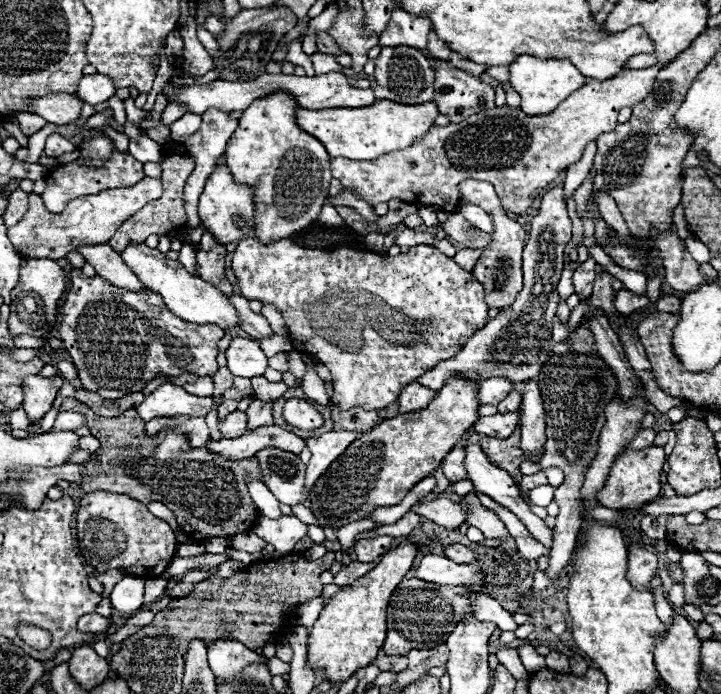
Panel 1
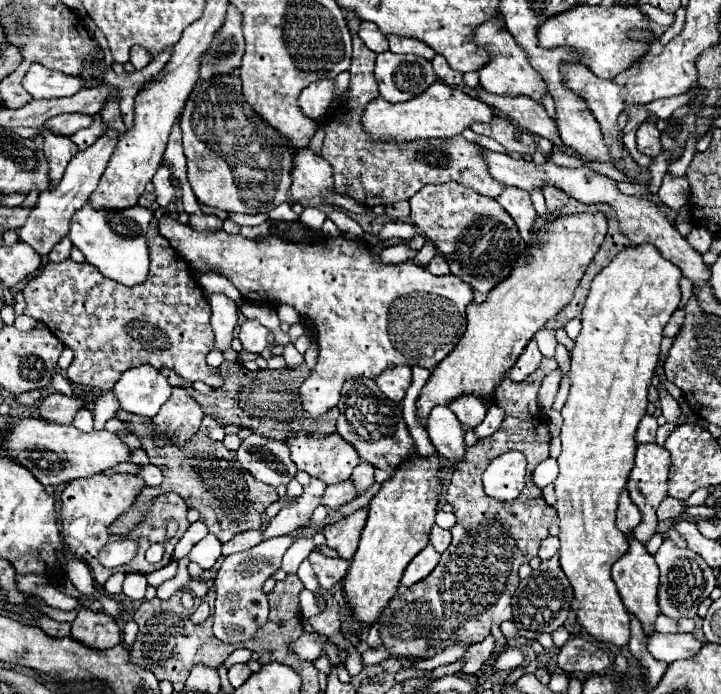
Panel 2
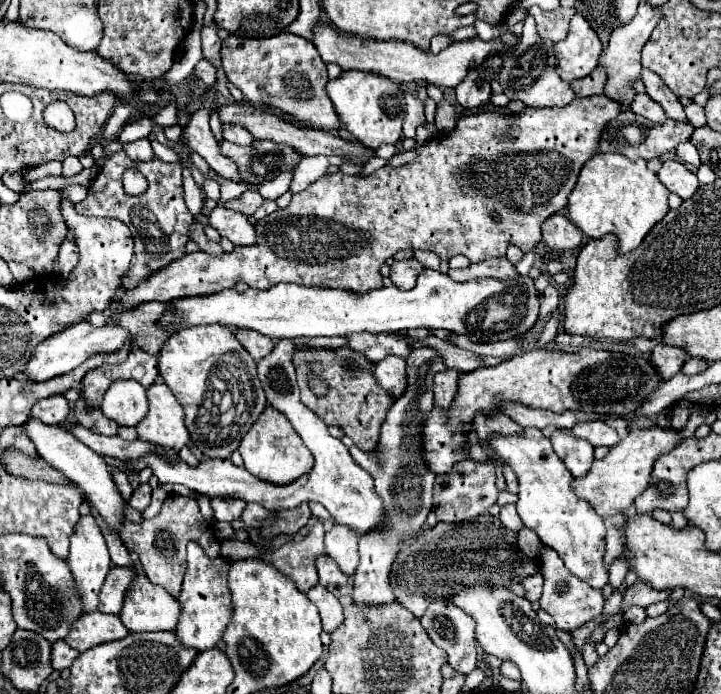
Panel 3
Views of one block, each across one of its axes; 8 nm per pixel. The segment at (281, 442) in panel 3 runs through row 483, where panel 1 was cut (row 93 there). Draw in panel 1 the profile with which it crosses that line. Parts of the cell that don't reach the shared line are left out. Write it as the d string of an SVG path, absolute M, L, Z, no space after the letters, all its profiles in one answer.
M272 92L264 98L254 100L240 116L238 128L226 146L226 164L234 174L236 182L248 184L254 190L256 202L256 216L254 216L254 230L256 238L262 242L272 242L280 238L290 238L294 232L304 230L310 222L316 220L326 196L328 186L332 180L330 174L330 156L326 148L310 134L306 134L296 124L296 110L300 110L296 98L286 92Z

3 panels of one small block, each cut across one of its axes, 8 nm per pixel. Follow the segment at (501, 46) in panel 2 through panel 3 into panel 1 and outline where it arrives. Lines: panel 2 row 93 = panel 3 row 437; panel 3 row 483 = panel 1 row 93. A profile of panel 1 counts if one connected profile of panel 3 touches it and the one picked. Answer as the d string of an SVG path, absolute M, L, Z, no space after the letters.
M518 56L516 62L508 66L508 70L510 70L510 86L522 96L520 108L528 116L550 114L554 106L558 106L586 82L586 78L576 70L576 66L570 60L540 60L534 56Z

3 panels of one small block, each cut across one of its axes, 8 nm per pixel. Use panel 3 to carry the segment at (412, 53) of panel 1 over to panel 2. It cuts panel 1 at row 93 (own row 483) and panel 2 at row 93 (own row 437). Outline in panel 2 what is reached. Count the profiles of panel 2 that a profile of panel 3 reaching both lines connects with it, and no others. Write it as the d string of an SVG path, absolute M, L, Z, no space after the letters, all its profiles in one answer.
M382 52L376 56L376 80L386 102L406 102L422 94L438 78L430 60Z

